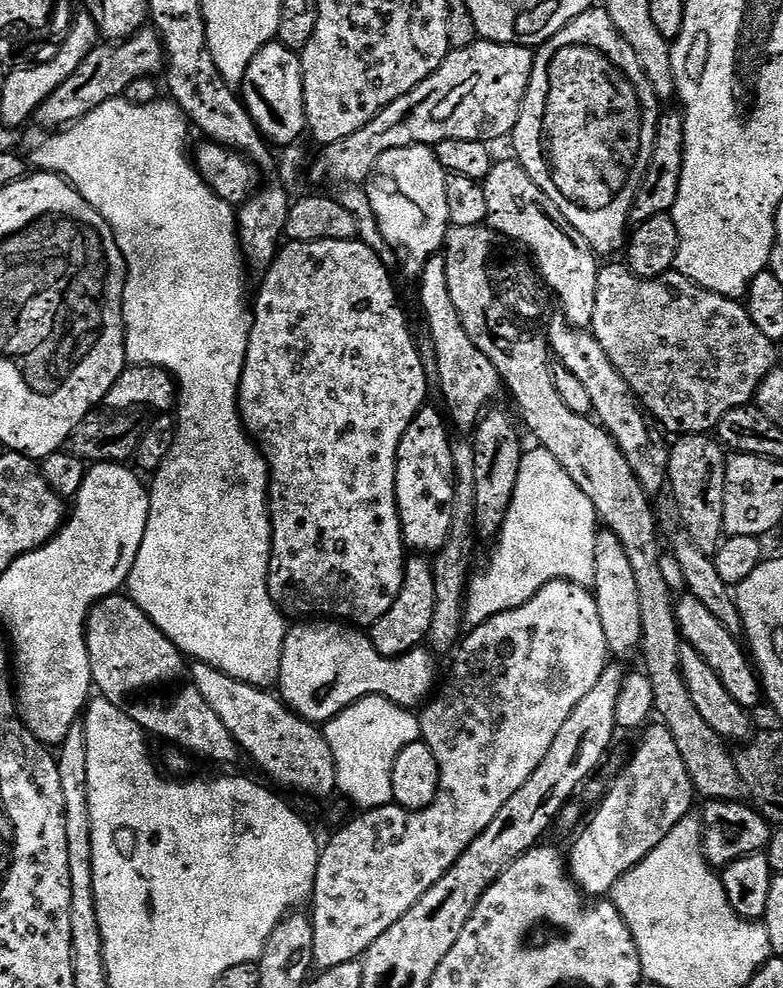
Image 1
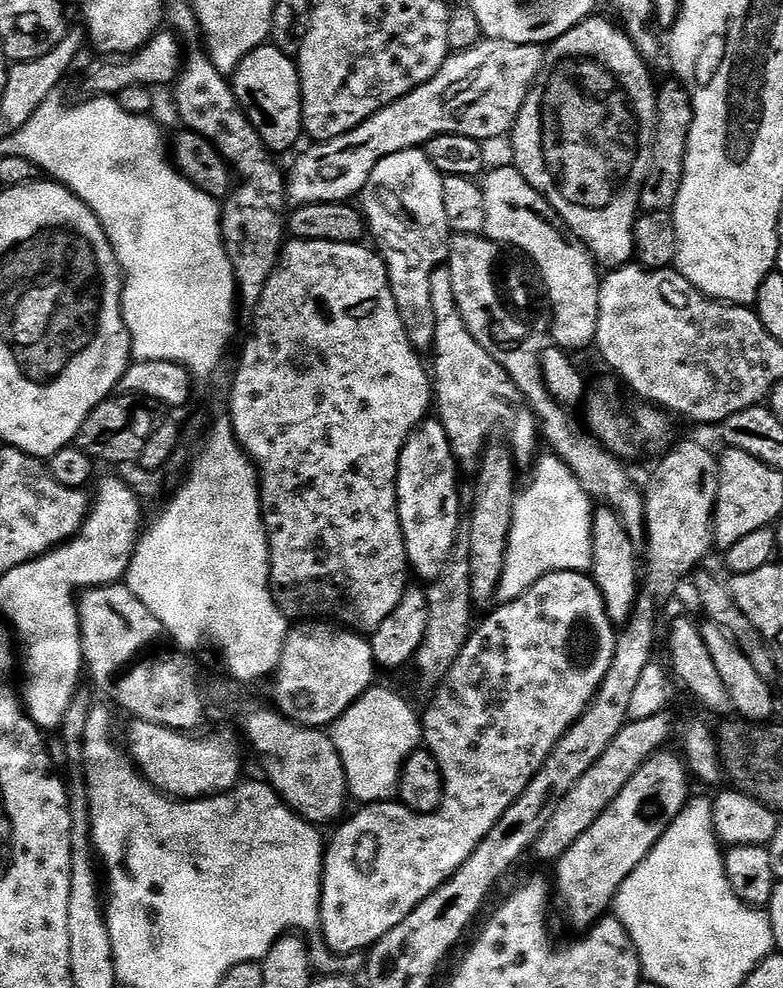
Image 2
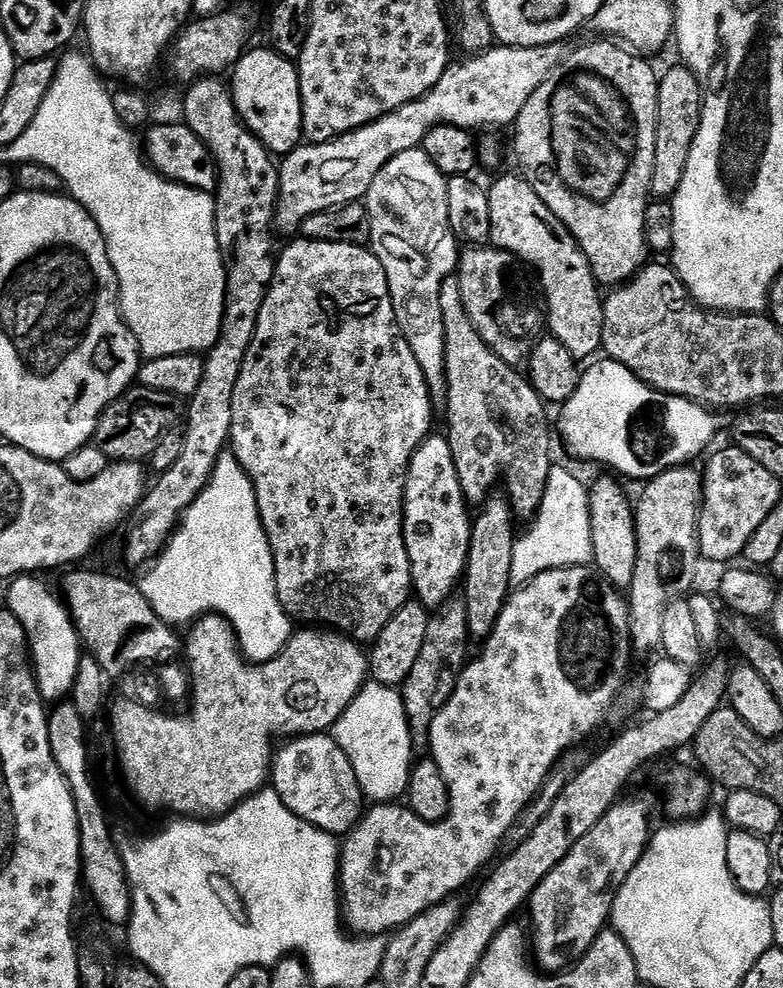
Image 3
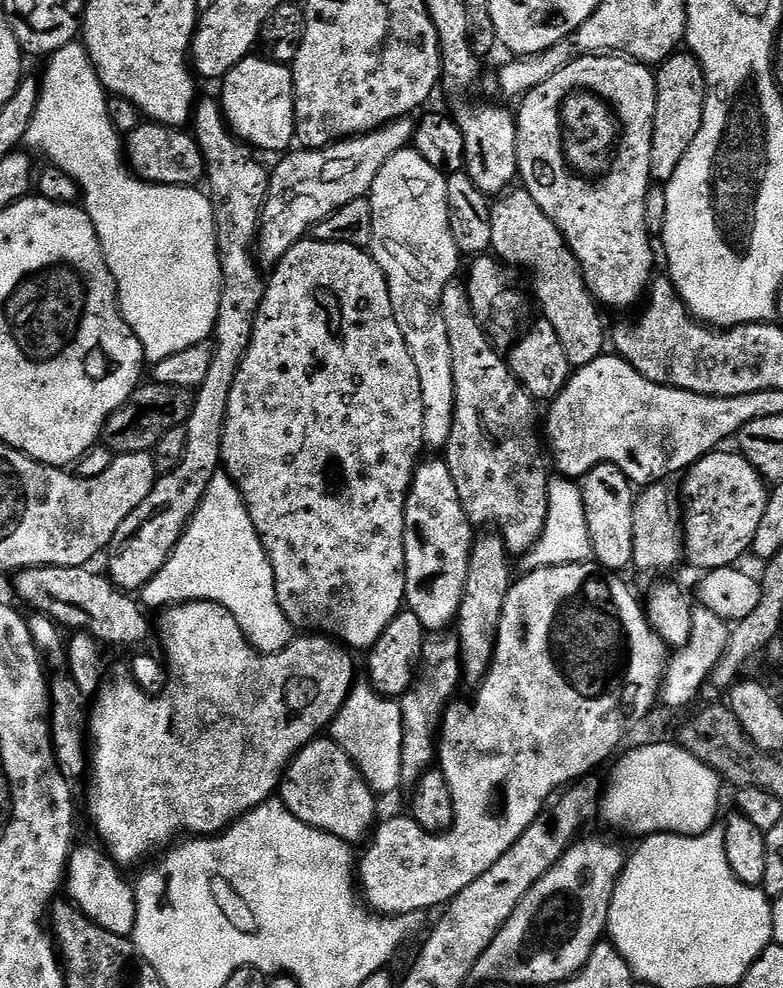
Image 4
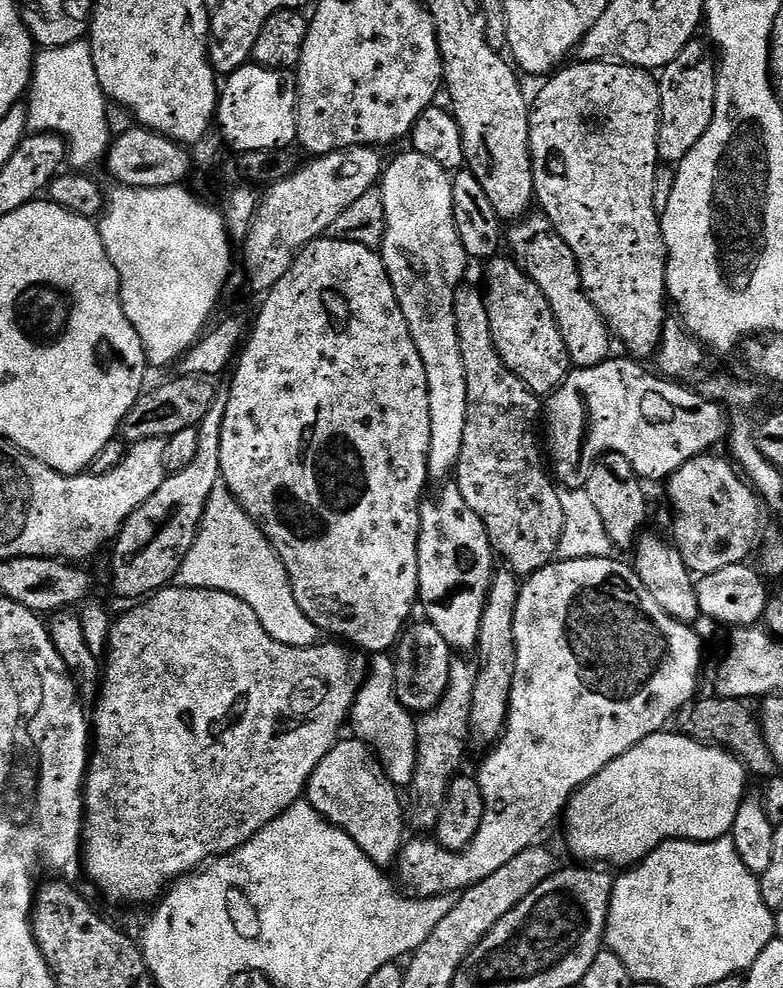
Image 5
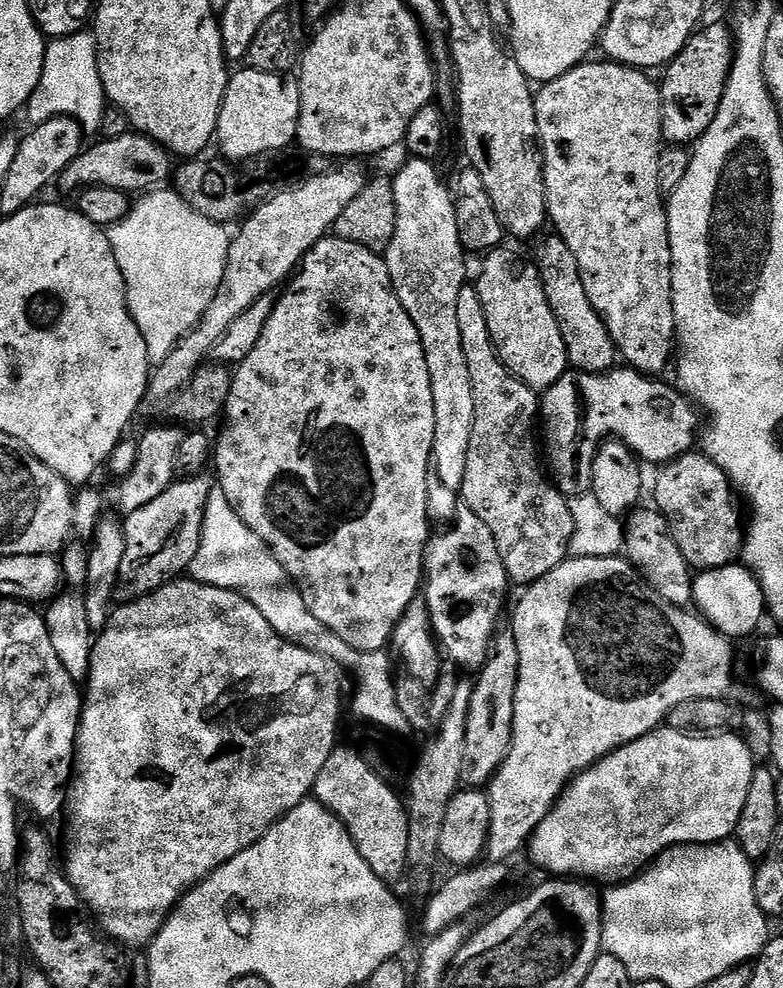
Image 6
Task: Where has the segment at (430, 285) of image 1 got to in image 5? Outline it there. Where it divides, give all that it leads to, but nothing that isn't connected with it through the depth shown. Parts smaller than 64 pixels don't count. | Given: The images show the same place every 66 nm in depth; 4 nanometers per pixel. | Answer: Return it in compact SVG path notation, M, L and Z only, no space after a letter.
M462 282L459 284L454 294L454 322L458 326L458 346L462 346L462 366L466 366L466 390L468 391L466 431L462 434L462 454L456 463L454 482L458 486L462 498L466 498L466 506L470 506L470 510L474 510L478 514L478 518L482 518L495 555L499 557L499 559L501 556L501 558L520 575L520 578L527 578L533 576L538 570L542 570L547 564L551 564L557 559L560 551L562 530L564 529L564 511L562 510L562 502L560 501L561 489L554 483L553 477L546 467L546 460L542 455L541 437L540 440L536 437L536 423L539 425L542 420L541 401L502 362L502 358L494 346L494 334L490 334L490 314L488 313L488 302L485 293L481 291L481 289L479 292L474 285L468 283L469 282Z

